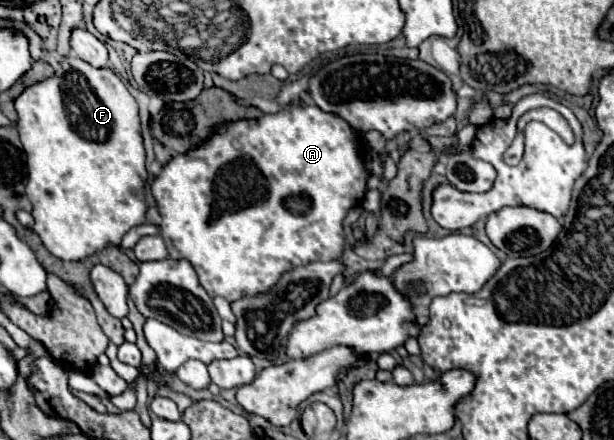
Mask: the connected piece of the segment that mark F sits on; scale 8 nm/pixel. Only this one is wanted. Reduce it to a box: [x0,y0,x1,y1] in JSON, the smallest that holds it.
[16,56,146,260]

